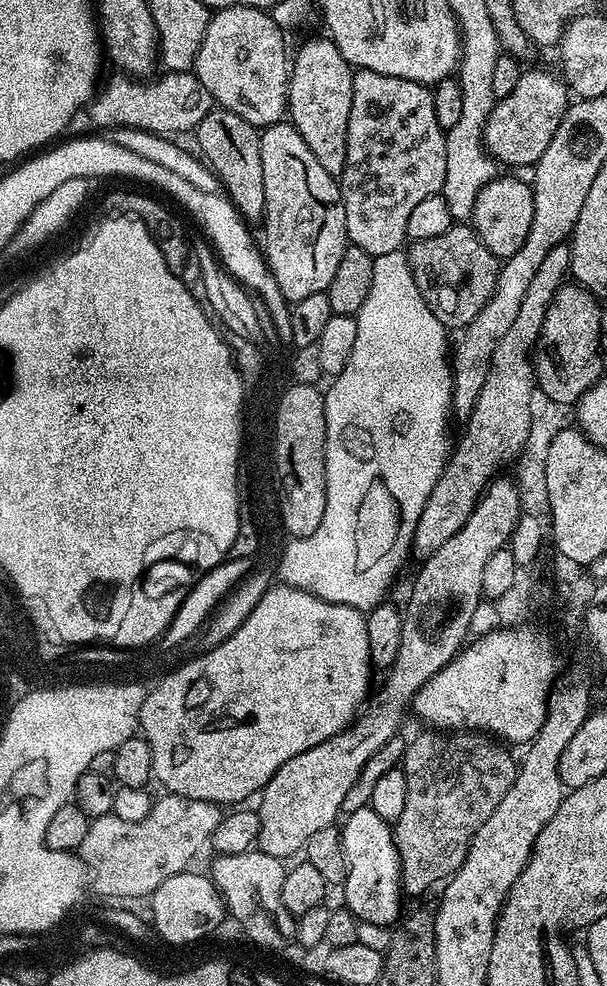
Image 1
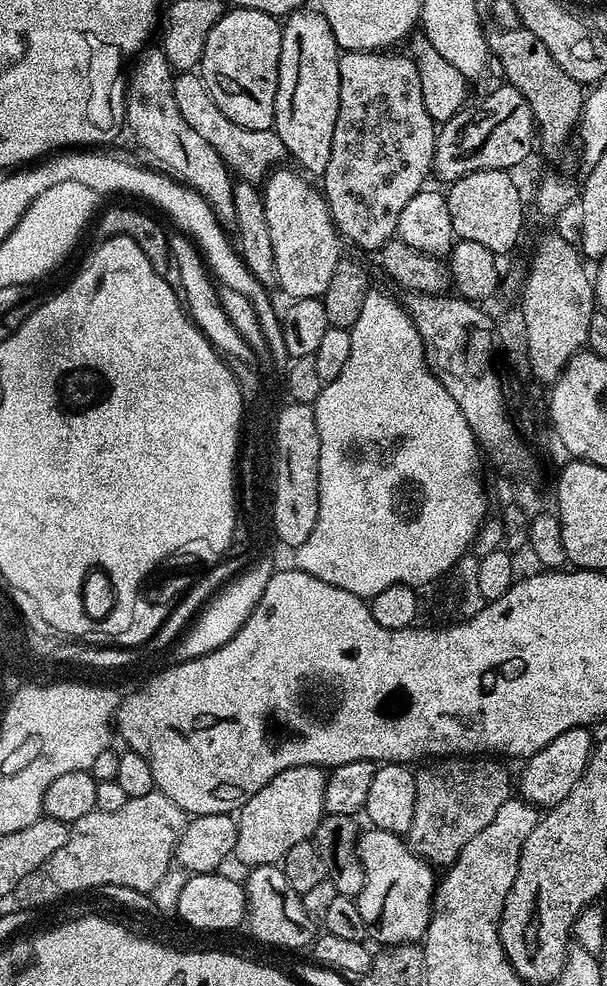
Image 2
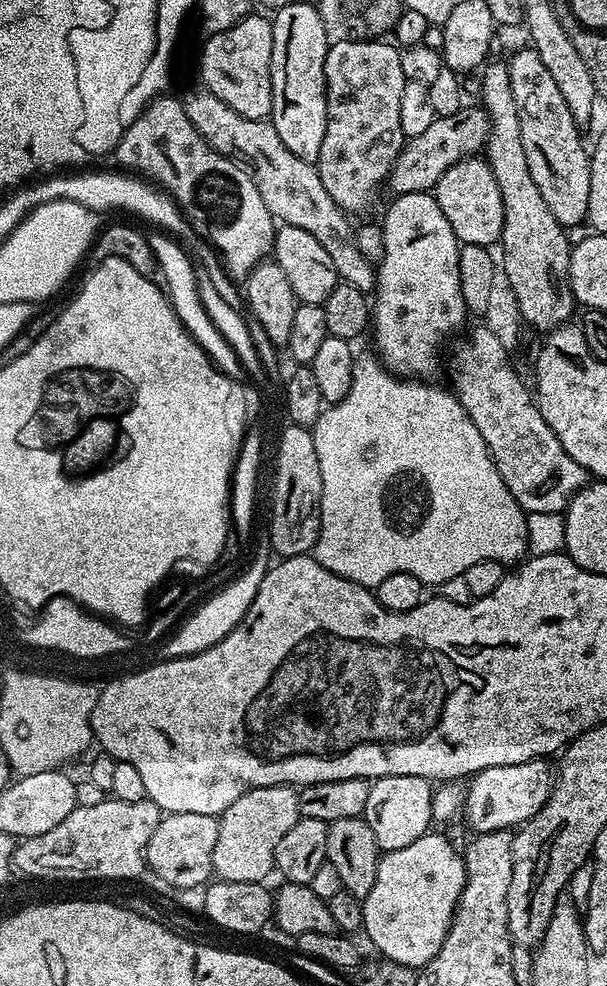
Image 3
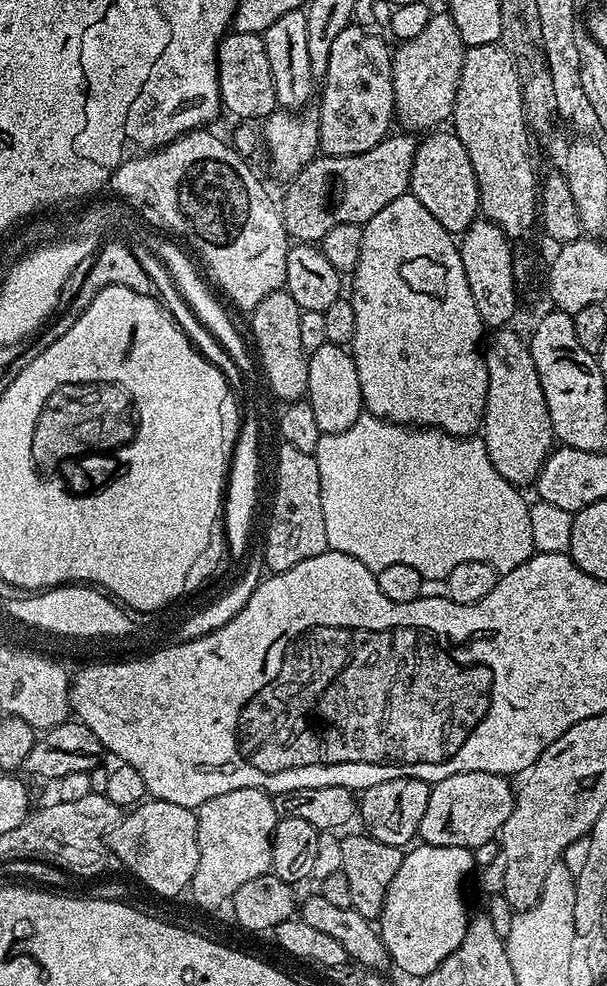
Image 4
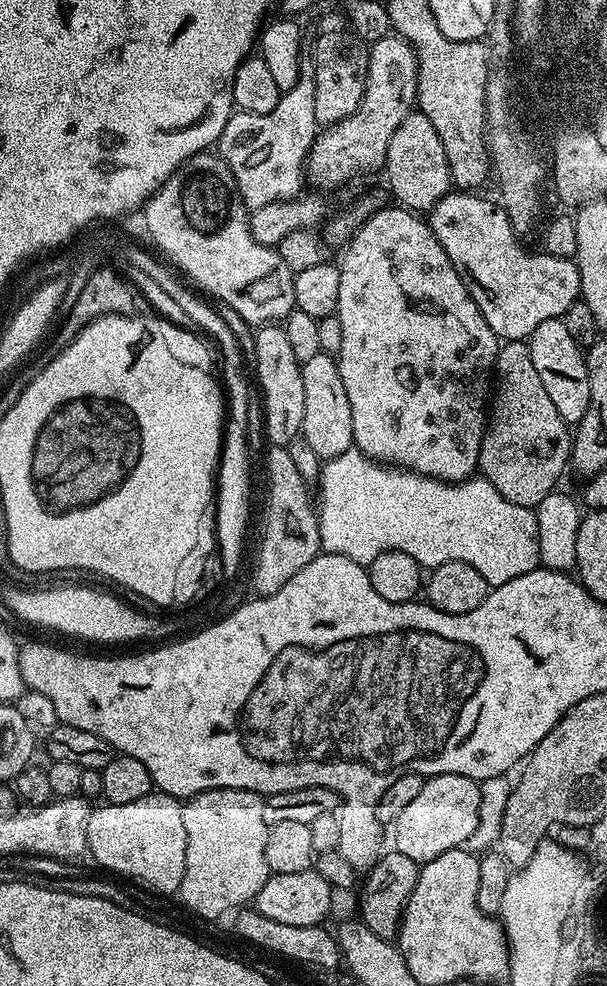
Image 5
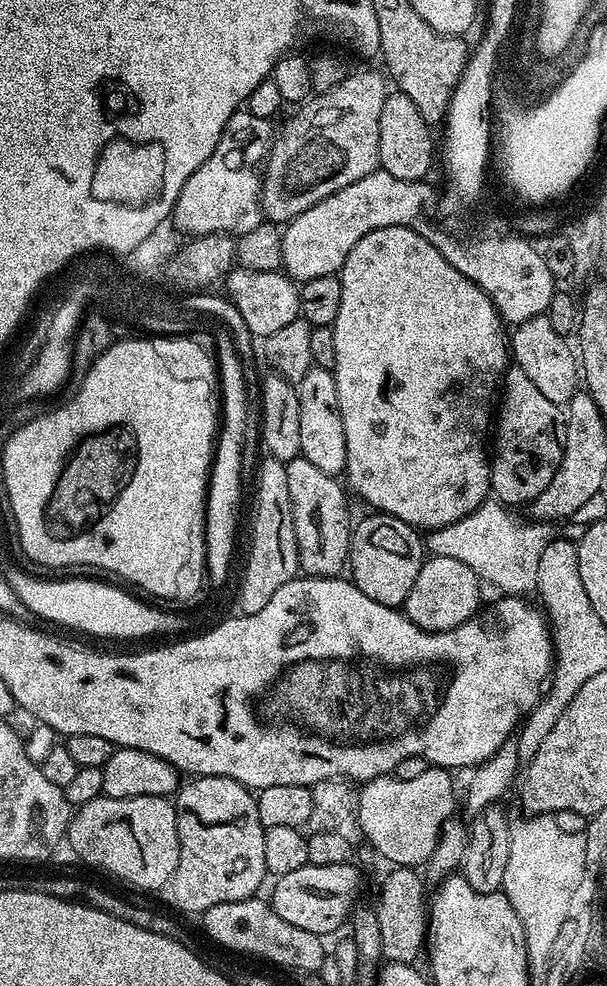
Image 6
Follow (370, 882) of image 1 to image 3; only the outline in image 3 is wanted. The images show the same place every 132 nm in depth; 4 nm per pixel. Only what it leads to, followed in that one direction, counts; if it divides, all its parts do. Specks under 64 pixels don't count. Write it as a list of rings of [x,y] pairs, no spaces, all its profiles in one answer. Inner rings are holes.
[[[429,830],[418,842],[402,846],[402,850],[383,853],[378,874],[374,874],[374,886],[370,886],[370,894],[362,902],[363,935],[368,935],[369,942],[383,959],[402,962],[402,966],[417,970],[423,968],[442,950],[442,942],[446,942],[456,900],[467,877],[461,849],[456,849],[436,830]]]

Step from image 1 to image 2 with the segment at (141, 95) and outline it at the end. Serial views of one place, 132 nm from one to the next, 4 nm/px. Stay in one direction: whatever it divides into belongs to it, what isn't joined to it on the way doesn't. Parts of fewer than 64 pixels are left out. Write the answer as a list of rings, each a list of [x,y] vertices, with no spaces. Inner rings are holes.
[[[196,72],[179,73],[175,77],[175,82],[174,98],[178,98],[178,110],[182,110],[182,118],[190,122],[190,130],[195,130],[201,138],[206,138],[206,142],[210,142],[210,146],[214,146],[214,150],[229,169],[233,173],[238,172],[236,174],[239,179],[249,182],[263,181],[269,175],[270,170],[275,169],[281,163],[279,160],[285,159],[286,153],[282,146],[282,138],[278,138],[276,131],[272,128],[246,130],[230,122],[230,118],[226,118],[226,114],[218,110],[214,98],[208,93],[208,87],[204,85],[204,81]]]

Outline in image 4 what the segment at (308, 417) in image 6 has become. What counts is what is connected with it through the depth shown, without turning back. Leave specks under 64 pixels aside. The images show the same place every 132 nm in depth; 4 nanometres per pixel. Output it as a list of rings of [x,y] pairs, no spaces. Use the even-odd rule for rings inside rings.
[[[326,343],[310,353],[306,399],[310,410],[314,410],[318,430],[325,436],[350,430],[350,426],[358,422],[365,411],[362,382],[358,382],[358,366],[354,366],[352,353],[345,345]]]

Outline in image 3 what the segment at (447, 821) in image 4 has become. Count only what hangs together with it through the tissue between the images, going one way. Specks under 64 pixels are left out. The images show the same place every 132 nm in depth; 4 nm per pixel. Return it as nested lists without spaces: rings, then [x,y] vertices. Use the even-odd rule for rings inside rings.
[[[541,758],[514,766],[494,766],[475,773],[466,784],[462,820],[476,834],[502,832],[523,824],[542,808],[552,793],[554,772],[551,767],[548,769],[548,763],[547,759]]]

